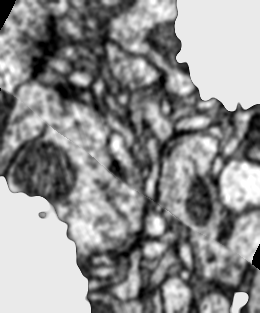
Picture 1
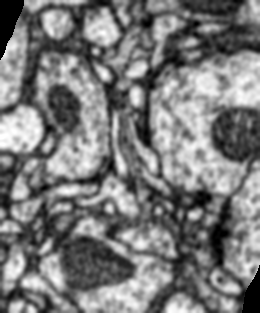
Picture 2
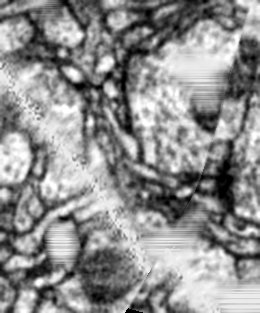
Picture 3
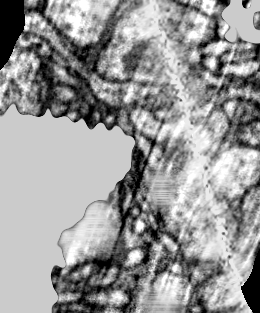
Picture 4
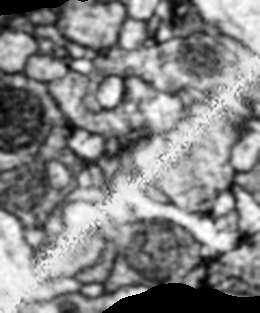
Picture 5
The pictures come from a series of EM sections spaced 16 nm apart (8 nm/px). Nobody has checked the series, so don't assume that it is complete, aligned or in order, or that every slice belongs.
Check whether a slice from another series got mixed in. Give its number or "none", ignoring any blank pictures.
5

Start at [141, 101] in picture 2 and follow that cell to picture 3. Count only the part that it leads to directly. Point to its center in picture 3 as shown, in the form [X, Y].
[110, 88]

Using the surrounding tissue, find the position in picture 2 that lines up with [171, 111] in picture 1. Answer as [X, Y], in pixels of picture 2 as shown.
[103, 203]

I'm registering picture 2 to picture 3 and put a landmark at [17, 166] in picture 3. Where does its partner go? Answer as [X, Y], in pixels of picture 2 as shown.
[27, 139]

